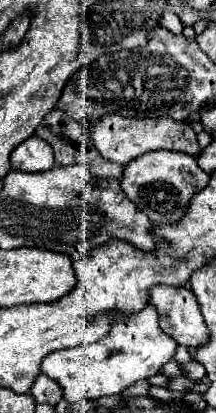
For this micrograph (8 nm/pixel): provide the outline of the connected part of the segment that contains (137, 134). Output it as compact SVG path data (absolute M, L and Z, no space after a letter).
M104 115L98 125L90 127L90 139L94 141L96 149L100 155L108 161L128 165L136 157L148 153L148 151L158 151L158 149L168 149L168 151L180 151L188 153L192 157L200 155L200 145L196 139L196 133L192 127L184 121L176 121L172 117L158 117L158 119L128 119L120 115Z

